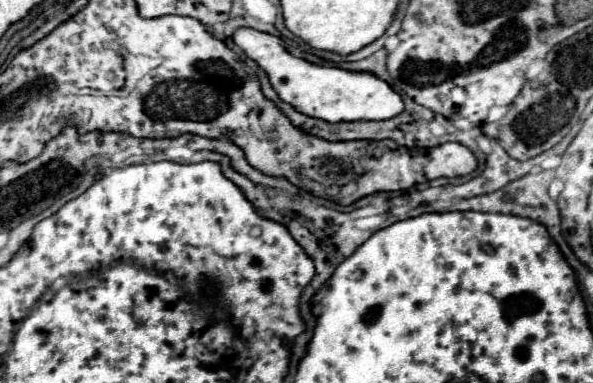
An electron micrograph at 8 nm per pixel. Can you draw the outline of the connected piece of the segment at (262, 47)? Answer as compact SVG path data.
M238 28L234 32L234 44L244 50L244 54L266 70L272 88L280 98L292 104L302 114L320 118L326 122L354 122L354 120L388 120L404 110L402 98L390 88L388 82L374 74L350 72L336 66L316 66L302 58L292 56L280 36L272 36L254 28Z

